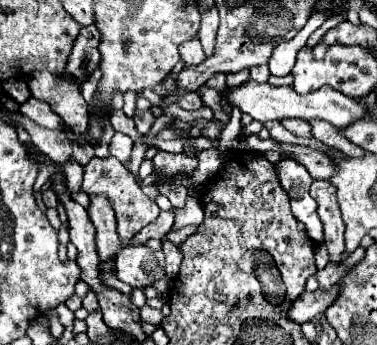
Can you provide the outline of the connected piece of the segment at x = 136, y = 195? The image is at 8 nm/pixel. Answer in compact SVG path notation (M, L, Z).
M109 156L105 160L93 158L85 166L83 190L87 194L107 194L109 196L115 216L117 216L117 234L121 240L131 240L131 236L135 236L143 226L147 226L149 222L153 222L159 216L159 206L141 192L141 186L135 182L133 174L113 156Z

